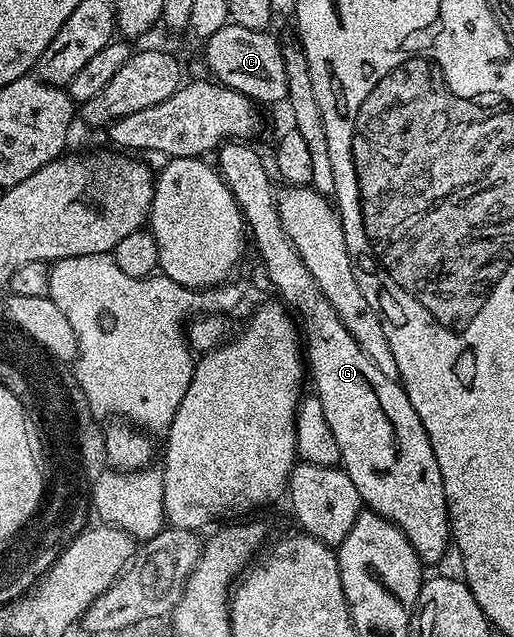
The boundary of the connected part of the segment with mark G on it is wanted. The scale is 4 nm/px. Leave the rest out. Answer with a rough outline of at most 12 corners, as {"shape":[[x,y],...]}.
{"shape":[[252,143],[214,161],[302,326],[340,465],[425,566],[450,549],[434,447],[283,229]]}

